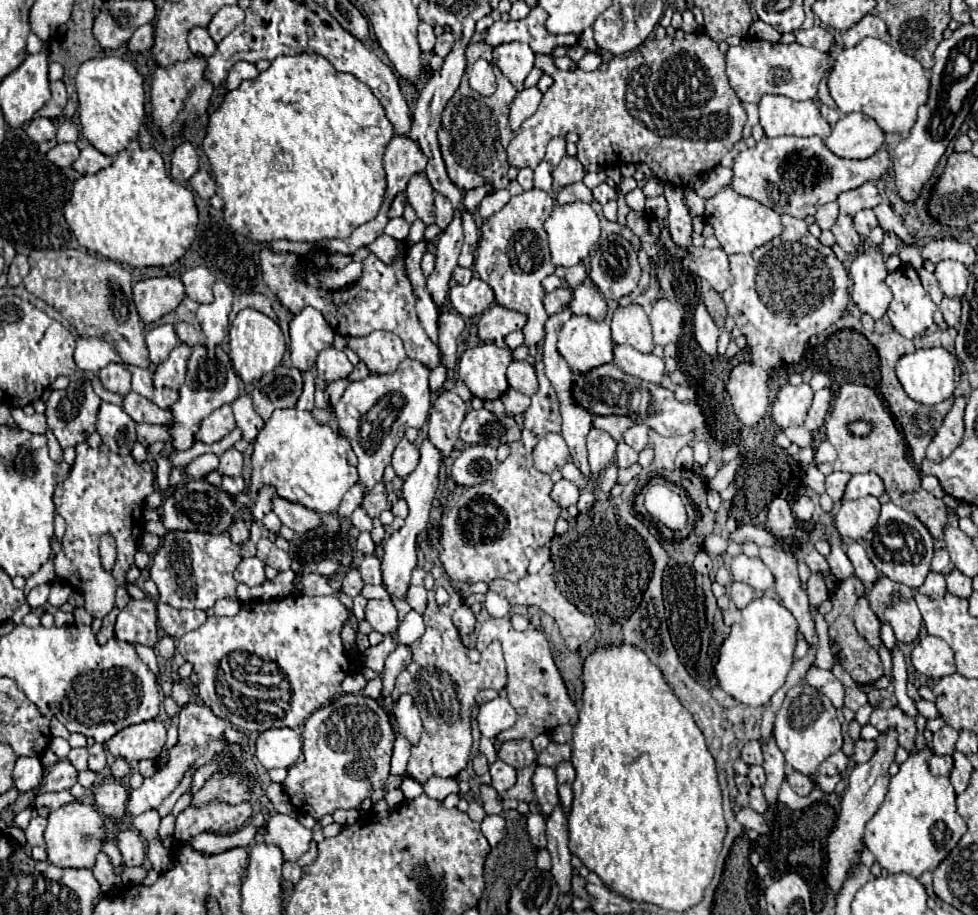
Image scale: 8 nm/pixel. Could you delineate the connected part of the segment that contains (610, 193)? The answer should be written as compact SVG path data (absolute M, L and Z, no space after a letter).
M598 184L594 190L592 190L592 194L594 194L594 198L604 206L608 200L618 200L618 196L616 196L616 192L608 186L608 184Z

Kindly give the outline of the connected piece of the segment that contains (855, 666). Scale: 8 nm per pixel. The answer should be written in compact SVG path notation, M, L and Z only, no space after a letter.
M856 576L838 580L834 592L830 592L832 610L824 618L826 618L828 628L830 628L830 640L834 644L838 644L838 652L836 652L838 664L852 676L854 682L874 684L878 678L882 678L882 662L878 658L878 652L872 646L868 646L868 642L854 628L854 606L862 594L864 594L864 586Z

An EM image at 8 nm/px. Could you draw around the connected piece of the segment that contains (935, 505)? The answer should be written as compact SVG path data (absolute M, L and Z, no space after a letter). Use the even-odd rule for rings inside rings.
M844 384L834 402L834 410L828 416L826 434L828 434L830 444L838 452L838 458L832 464L834 470L848 472L848 474L860 474L866 470L876 472L882 478L890 500L896 506L916 514L924 522L924 526L930 530L934 540L942 540L942 528L948 522L946 504L942 500L934 498L932 494L928 494L926 490L922 490L918 472L906 460L906 442L904 442L902 434L898 432L894 418L888 414L888 408L884 408L876 390L872 390L868 386L860 386L860 384ZM854 420L868 422L872 426L872 432L862 438L852 436L848 432L848 424Z

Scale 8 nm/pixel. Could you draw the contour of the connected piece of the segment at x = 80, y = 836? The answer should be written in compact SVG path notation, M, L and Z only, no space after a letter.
M82 802L60 806L50 812L44 832L48 860L60 868L92 868L96 862L96 854L100 852L100 840L104 838L104 834L106 832L102 828L102 818L94 806Z

